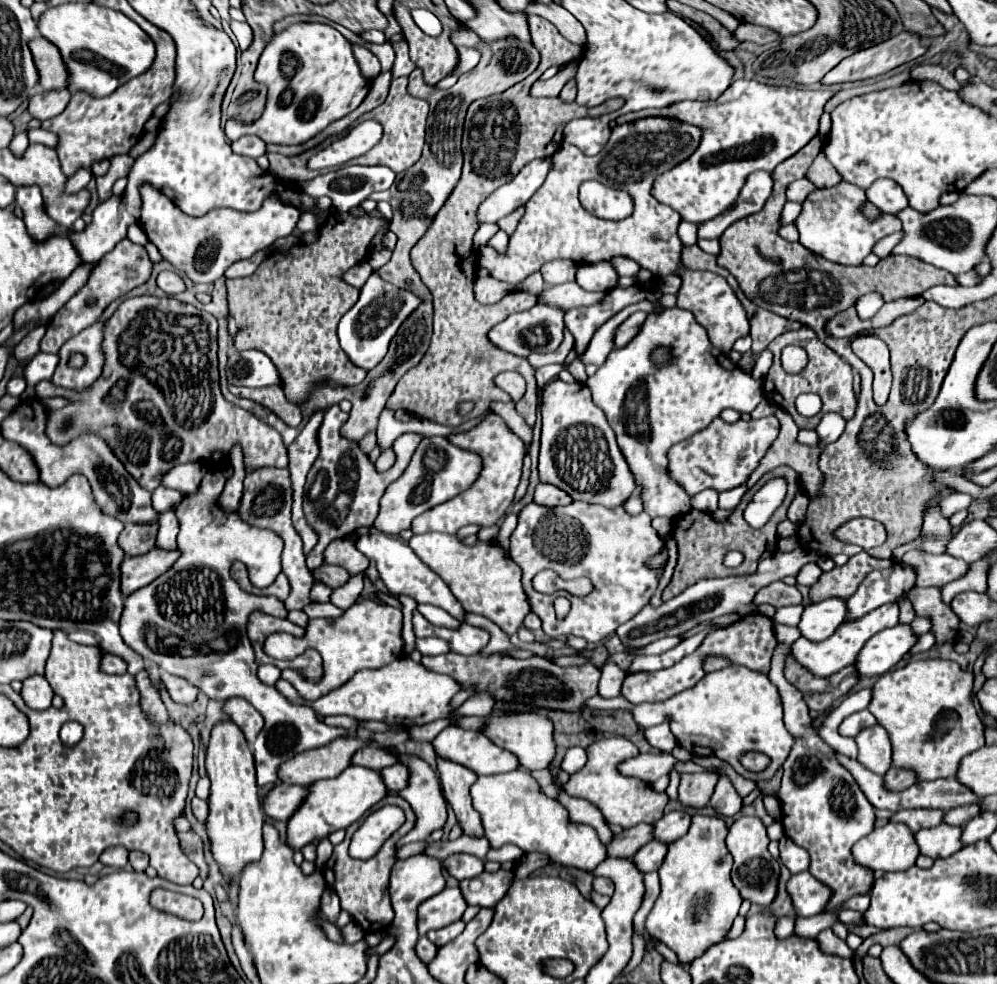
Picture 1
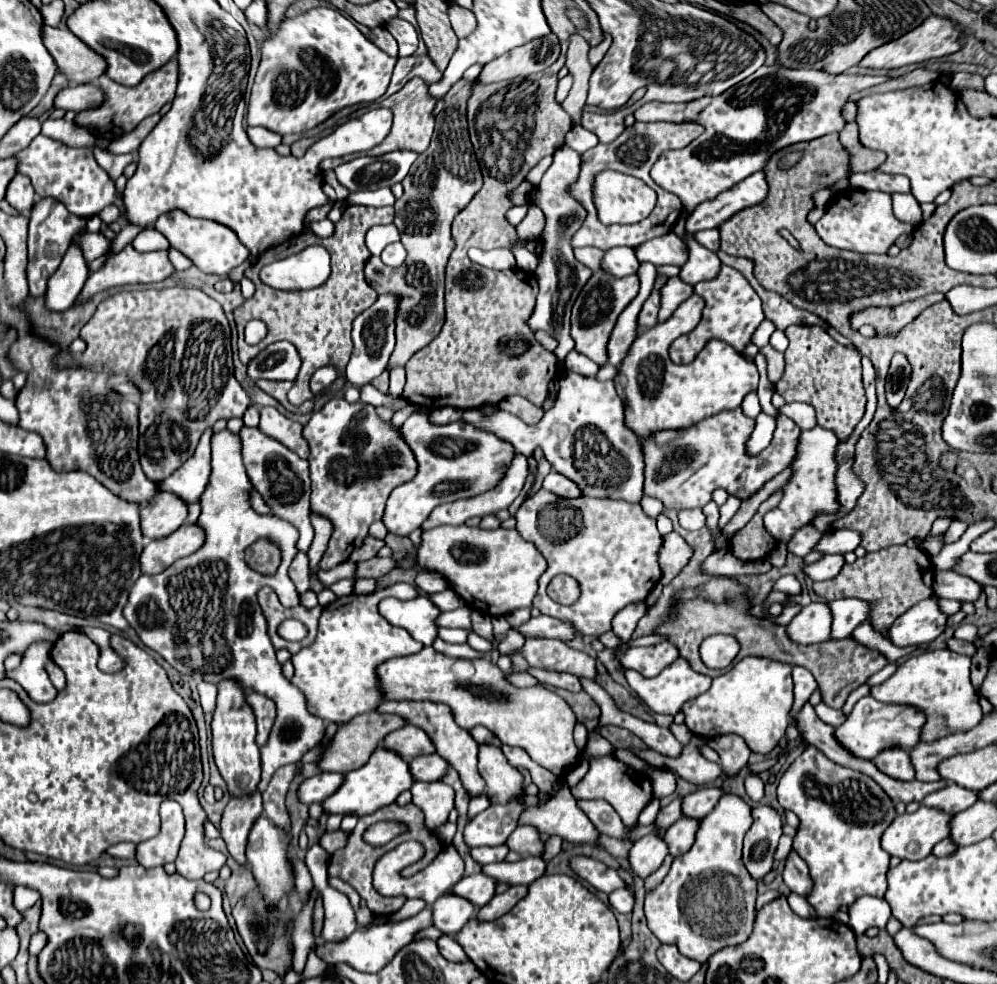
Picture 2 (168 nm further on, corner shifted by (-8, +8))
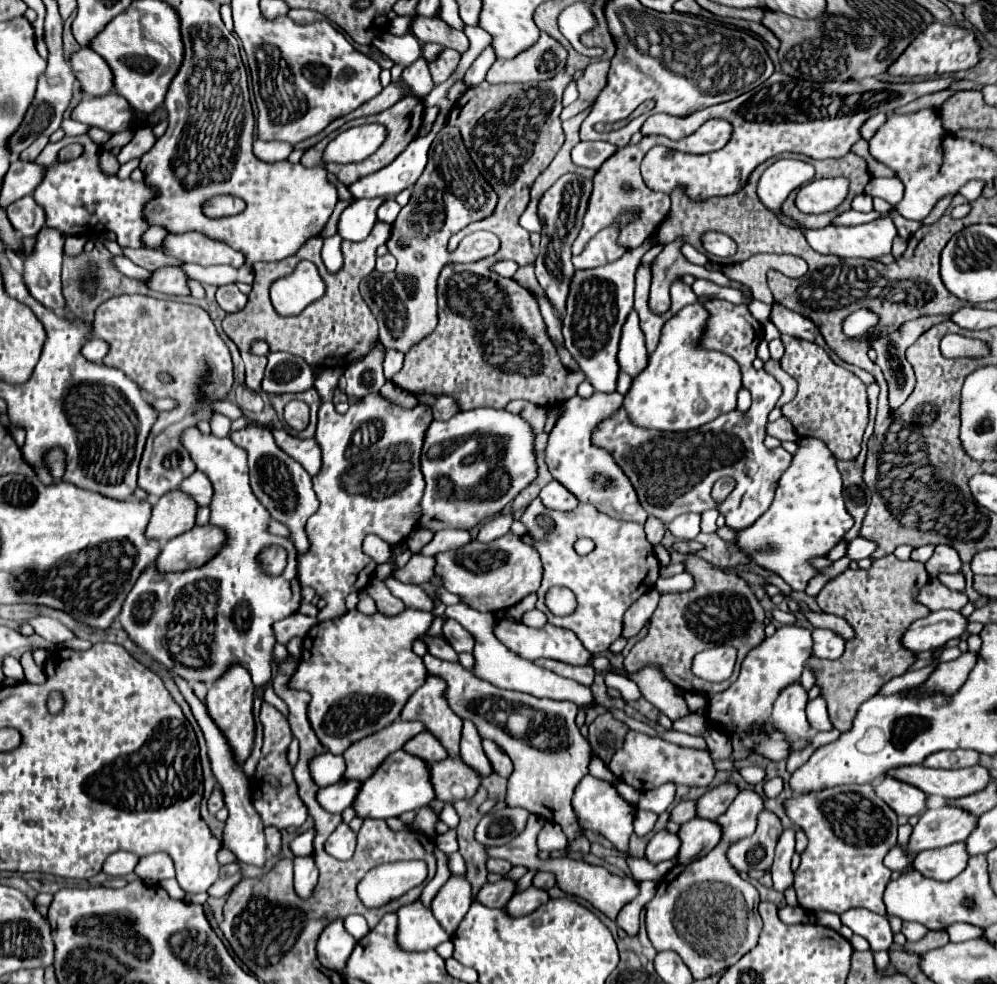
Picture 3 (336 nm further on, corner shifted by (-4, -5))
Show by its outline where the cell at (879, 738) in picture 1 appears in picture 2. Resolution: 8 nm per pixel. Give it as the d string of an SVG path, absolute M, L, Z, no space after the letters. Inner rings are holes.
M901 747L883 749L873 759L873 763L889 777L895 777L895 779L901 779L901 781L911 781L915 777L913 765L909 761L909 753L905 749L901 749Z

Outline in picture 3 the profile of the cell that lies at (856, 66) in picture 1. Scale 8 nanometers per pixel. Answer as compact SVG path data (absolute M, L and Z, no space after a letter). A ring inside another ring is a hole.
M933 22L927 26L925 32L921 32L907 50L899 56L899 60L891 66L889 74L893 76L933 76L933 74L953 74L959 70L969 70L975 64L979 64L981 46L973 34L973 30L965 30L961 26L953 24L941 24Z

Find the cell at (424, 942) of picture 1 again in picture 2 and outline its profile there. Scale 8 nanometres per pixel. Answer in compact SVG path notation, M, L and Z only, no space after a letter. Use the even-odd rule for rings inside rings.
M441 935L437 939L437 947L439 947L439 953L447 959L447 961L453 961L453 963L461 963L461 961L469 961L463 947L449 935Z

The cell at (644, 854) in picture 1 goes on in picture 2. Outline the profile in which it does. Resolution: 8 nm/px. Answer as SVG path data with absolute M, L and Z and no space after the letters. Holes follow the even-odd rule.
M681 817L679 821L675 821L675 825L671 825L663 839L669 847L669 855L679 855L679 853L685 853L687 849L691 849L693 841L695 841L695 829L697 829L699 821L695 819L687 819L687 817Z

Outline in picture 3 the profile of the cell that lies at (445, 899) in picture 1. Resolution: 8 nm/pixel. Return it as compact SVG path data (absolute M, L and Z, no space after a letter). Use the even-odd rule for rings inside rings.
M501 878L495 884L487 882L475 900L481 900L485 906L491 906L491 908L503 908L515 892L517 892L517 882L511 878Z

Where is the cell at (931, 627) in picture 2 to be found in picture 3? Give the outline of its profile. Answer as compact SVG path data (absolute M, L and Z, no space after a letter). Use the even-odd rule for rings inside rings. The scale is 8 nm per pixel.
M941 610L931 612L927 618L921 618L911 624L907 634L903 636L903 646L911 652L925 652L931 648L939 648L945 642L959 638L967 628L967 618L961 612Z

